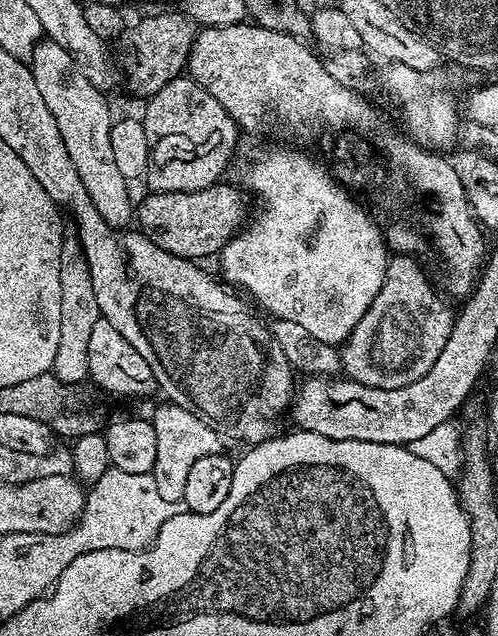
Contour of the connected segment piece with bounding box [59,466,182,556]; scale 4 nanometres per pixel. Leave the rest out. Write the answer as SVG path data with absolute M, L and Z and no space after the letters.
M111 466L91 485L86 496L80 521L59 535L68 536L68 540L84 540L80 556L94 550L124 549L136 552L146 548L155 540L161 526L182 511L181 503L162 499L151 473L127 474Z

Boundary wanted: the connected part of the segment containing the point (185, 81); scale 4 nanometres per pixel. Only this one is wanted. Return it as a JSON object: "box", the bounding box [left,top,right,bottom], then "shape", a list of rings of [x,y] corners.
{"box":[142,74,238,192],"shape":[[[181,74],[166,82],[162,90],[147,97],[145,104],[148,105],[144,108],[144,114],[142,113],[142,121],[149,142],[151,168],[146,176],[146,183],[149,184],[147,187],[153,192],[197,192],[217,183],[232,160],[232,151],[236,148],[236,132],[238,133],[236,120],[226,114],[222,102],[215,100],[209,89]]]}

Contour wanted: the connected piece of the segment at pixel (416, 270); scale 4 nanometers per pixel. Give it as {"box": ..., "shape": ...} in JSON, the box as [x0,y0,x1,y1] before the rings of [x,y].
{"box":[339,254,454,390],"shape":[[[396,254],[391,257],[388,272],[374,302],[368,307],[366,314],[362,314],[362,318],[339,349],[343,375],[356,384],[382,390],[394,390],[406,386],[422,378],[432,369],[438,354],[442,354],[442,346],[446,346],[446,340],[450,338],[454,321],[453,309],[448,309],[436,297],[436,292],[428,285],[423,270],[412,260],[415,259],[408,254]]]}

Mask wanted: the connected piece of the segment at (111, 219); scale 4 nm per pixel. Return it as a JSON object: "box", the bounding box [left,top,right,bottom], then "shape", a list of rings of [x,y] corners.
{"box":[30,38,134,230],"shape":[[[44,38],[34,45],[30,67],[38,91],[46,106],[50,106],[54,122],[58,122],[58,134],[62,134],[62,142],[66,142],[66,154],[70,154],[70,162],[74,162],[74,170],[78,170],[78,178],[82,186],[86,186],[86,194],[94,204],[94,210],[98,210],[98,214],[111,228],[123,230],[128,219],[133,219],[134,200],[128,197],[129,181],[124,179],[114,162],[110,146],[114,114],[104,101],[105,93],[91,84],[85,69],[57,40]]]}

